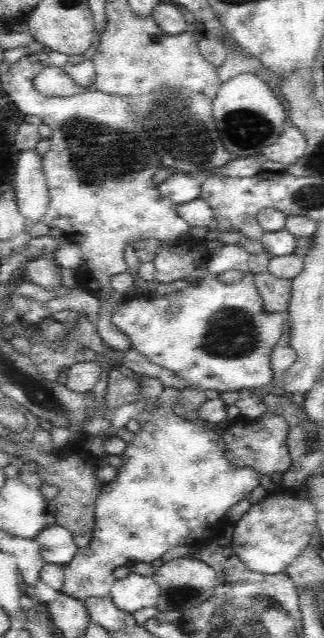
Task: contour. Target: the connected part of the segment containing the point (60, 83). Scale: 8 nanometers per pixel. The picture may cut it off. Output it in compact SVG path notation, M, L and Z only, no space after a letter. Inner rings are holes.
M51 63L34 78L33 86L37 92L47 97L65 97L85 91L72 81L62 67L54 67Z

